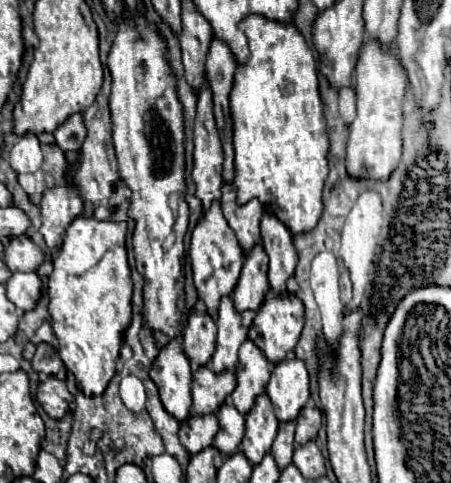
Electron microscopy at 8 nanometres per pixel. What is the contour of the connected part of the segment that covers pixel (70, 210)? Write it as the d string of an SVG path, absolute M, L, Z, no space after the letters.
M53 188L53 190L47 190L43 194L43 202L41 202L41 218L43 218L43 224L41 224L39 232L43 234L49 250L55 250L55 248L59 250L61 248L67 226L75 218L79 218L81 212L83 212L83 200L79 198L79 194L77 194L75 188Z

